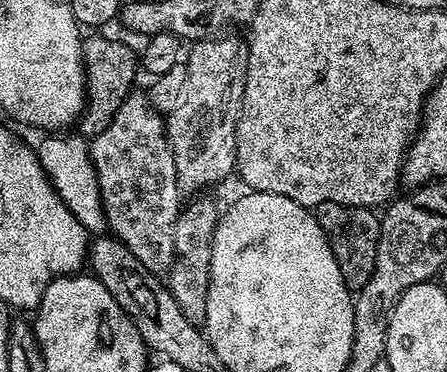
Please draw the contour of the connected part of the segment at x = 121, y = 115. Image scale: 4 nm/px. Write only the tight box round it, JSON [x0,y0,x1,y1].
[90,90,182,273]

